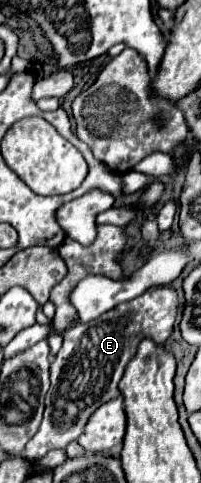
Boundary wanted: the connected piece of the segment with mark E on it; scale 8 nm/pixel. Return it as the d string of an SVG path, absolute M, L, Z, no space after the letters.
M169 286L153 288L129 302L119 304L113 312L105 312L89 324L77 322L63 332L63 346L51 362L51 386L45 396L45 414L37 434L27 442L23 460L29 464L39 462L51 450L65 450L71 442L77 442L89 416L105 402L119 396L119 380L125 364L133 358L133 352L141 338L149 336L163 344L175 324L177 316L177 292Z

